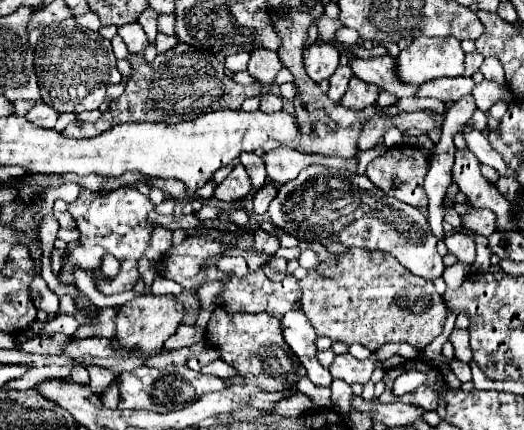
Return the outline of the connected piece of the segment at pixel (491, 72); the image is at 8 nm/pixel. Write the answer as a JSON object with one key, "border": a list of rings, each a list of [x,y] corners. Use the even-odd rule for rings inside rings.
{"border":[[[494,57],[485,58],[479,70],[485,79],[492,80],[497,83],[506,82],[502,64]]]}

